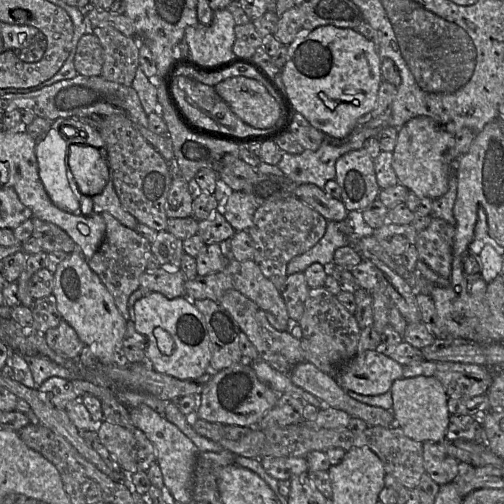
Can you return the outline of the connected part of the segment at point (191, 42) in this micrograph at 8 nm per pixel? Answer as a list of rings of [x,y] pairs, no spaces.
[[[228,9],[214,11],[213,20],[209,25],[197,23],[188,26],[185,29],[185,41],[190,49],[191,59],[206,69],[216,69],[241,59],[233,53],[235,26],[234,18]]]

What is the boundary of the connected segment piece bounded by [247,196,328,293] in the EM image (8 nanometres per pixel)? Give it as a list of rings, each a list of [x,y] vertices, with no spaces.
[[[295,196],[257,207],[252,225],[247,230],[254,243],[253,260],[280,293],[288,276],[287,265],[293,258],[310,250],[321,240],[325,234],[327,222],[322,215]]]

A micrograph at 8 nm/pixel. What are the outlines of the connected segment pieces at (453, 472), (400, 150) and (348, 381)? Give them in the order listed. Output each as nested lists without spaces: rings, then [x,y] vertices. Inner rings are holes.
[[[425,442],[423,448],[423,466],[425,473],[439,486],[451,483],[460,473],[460,462],[446,453],[438,443]]]
[[[419,116],[405,123],[398,129],[396,145],[392,151],[392,167],[398,183],[418,196],[433,200],[444,195],[454,166],[449,162],[448,150],[454,144],[454,135],[430,117]]]
[[[368,350],[339,366],[334,378],[345,391],[376,396],[389,392],[393,382],[403,378],[403,366],[377,350]]]

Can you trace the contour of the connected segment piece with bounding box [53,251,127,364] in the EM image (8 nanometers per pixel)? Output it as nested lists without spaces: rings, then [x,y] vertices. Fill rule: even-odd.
[[[75,251],[62,261],[54,273],[53,295],[57,309],[77,333],[79,339],[103,364],[122,361],[123,339],[127,321],[115,304],[115,300],[98,275],[89,267],[88,260]]]

